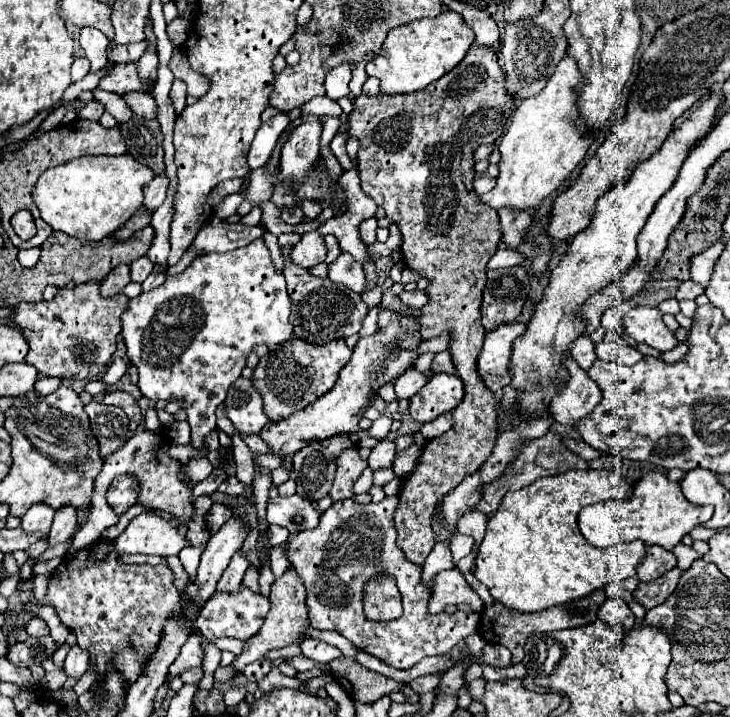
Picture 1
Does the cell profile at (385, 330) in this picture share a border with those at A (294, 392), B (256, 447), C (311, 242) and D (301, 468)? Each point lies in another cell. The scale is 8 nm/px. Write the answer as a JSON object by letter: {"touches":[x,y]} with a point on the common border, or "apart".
{"A":{"touches":[320,396]},"B":{"touches":[265,442]},"C":"apart","D":{"touches":[319,440]}}

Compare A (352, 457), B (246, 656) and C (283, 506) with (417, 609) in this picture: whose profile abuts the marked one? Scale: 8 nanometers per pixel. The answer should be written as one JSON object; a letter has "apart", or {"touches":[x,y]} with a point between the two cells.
{"A":{"touches":[343,498]},"B":{"touches":[305,598]},"C":{"touches":[308,529]}}

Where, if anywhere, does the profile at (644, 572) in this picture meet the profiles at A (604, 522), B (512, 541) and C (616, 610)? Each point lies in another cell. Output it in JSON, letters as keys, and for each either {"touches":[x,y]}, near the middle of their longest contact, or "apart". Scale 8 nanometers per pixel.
{"A":{"touches":[659,546]},"B":{"touches":[641,561]},"C":"apart"}

